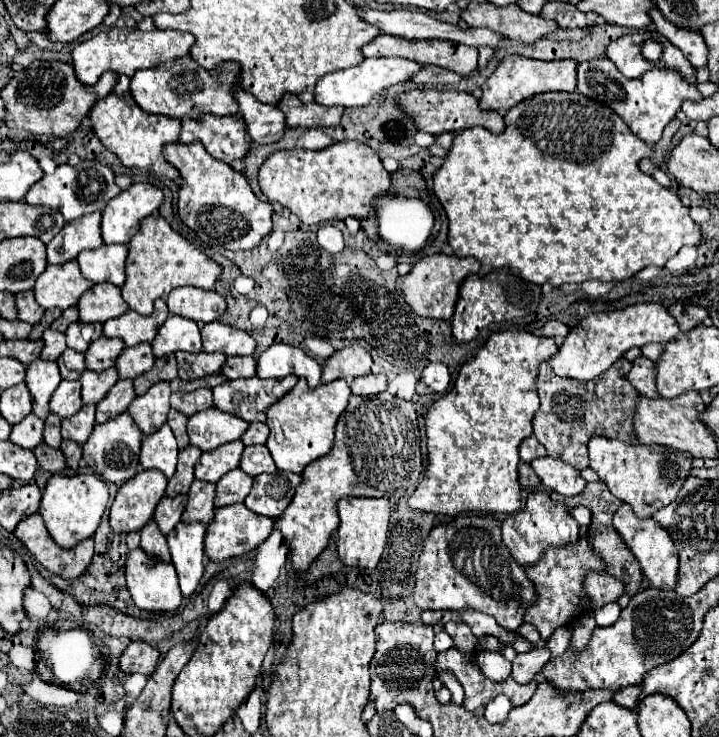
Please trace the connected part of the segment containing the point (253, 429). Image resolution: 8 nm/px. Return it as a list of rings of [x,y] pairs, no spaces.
[[[249,423],[249,429],[243,433],[241,441],[245,445],[257,445],[257,443],[265,443],[269,437],[269,427],[267,423]]]

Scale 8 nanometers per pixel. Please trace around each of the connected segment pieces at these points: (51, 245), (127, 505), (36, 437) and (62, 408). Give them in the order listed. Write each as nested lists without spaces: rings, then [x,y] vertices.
[[[101,211],[65,223],[59,235],[55,235],[47,243],[47,263],[61,265],[73,261],[83,249],[101,247],[103,239],[99,223],[101,223]]]
[[[139,471],[115,495],[109,509],[111,529],[117,533],[139,531],[153,519],[155,507],[161,495],[165,495],[165,487],[167,479],[161,471]]]
[[[29,413],[21,423],[13,425],[9,441],[25,449],[35,449],[43,441],[43,421]]]
[[[61,381],[55,393],[51,395],[49,409],[59,417],[71,417],[83,407],[81,403],[81,383],[79,381]]]

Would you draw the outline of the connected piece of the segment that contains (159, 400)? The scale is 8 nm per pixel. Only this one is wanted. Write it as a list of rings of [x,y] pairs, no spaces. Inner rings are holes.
[[[159,381],[147,393],[135,397],[131,401],[131,405],[127,407],[127,413],[135,419],[137,427],[143,431],[143,435],[155,433],[167,421],[169,395],[171,395],[169,383]]]

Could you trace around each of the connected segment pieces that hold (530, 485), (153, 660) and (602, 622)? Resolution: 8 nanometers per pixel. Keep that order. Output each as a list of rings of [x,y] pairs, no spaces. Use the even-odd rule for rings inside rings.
[[[519,461],[519,483],[527,489],[535,489],[541,481],[537,477],[537,473],[533,473],[531,465],[525,463],[525,461]]]
[[[131,643],[121,659],[119,659],[119,669],[123,673],[143,673],[143,675],[151,675],[155,671],[159,663],[159,649],[151,647],[149,643]]]
[[[607,603],[595,611],[595,621],[599,627],[609,627],[619,619],[619,613],[621,613],[619,603]]]

